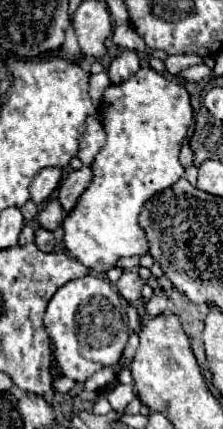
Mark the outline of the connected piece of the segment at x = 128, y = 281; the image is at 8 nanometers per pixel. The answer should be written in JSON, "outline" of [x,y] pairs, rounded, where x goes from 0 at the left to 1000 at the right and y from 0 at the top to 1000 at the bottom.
{"outline":[[[556,629],[556,639],[538,643],[538,653],[520,657],[520,671],[529,681],[574,699],[574,704],[610,704],[628,695],[628,676],[637,676],[646,657],[637,648],[592,634],[592,629]]]}

